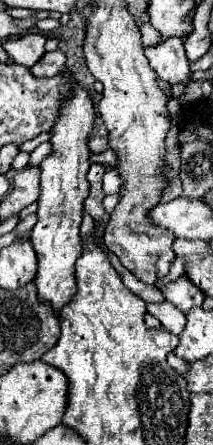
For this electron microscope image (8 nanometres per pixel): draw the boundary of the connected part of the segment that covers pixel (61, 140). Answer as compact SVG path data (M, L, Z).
M73 86L73 96L63 100L61 116L57 126L51 130L53 154L41 162L41 194L39 194L39 210L37 224L33 228L31 240L37 248L39 270L37 270L37 290L43 302L49 302L55 312L61 310L77 290L75 284L75 262L81 256L81 216L83 216L83 200L89 194L89 182L85 180L85 172L89 170L89 132L93 128L95 112L93 100L79 86Z

